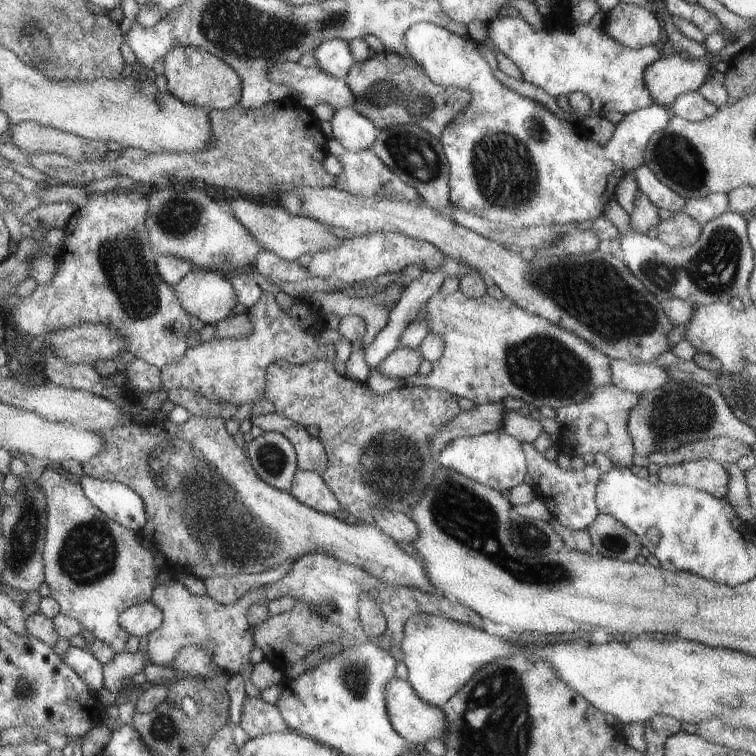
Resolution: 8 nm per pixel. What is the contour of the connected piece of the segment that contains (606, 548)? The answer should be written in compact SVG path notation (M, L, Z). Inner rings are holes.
M599 514L587 526L587 532L591 536L591 554L621 562L633 562L641 550L639 538L609 514Z

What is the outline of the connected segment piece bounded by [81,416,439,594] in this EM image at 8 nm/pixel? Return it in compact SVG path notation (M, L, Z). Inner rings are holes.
M189 416L183 424L171 424L169 420L153 424L121 424L99 434L103 438L103 450L81 464L83 476L123 484L141 498L145 524L135 534L135 540L153 554L159 572L189 574L201 580L215 576L247 576L267 572L279 564L297 562L307 554L325 554L341 560L341 564L363 568L369 576L389 586L439 594L431 580L427 580L423 564L401 550L399 544L375 524L345 524L329 514L299 504L289 492L279 492L261 482L247 460L245 448L235 444L221 418Z

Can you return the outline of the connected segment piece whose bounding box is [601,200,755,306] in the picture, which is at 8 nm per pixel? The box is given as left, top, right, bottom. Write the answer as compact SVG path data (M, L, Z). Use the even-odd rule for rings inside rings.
M617 200L607 202L603 222L613 224L619 230L619 250L613 254L635 276L643 288L653 294L661 304L665 300L689 300L695 306L729 304L745 286L753 270L753 252L747 242L747 218L735 212L723 212L709 220L695 244L683 250L669 248L655 238L647 238L643 232L629 230L629 216L619 208Z

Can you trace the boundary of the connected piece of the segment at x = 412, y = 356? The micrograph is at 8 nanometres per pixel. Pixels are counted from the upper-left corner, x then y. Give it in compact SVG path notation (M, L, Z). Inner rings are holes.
M401 346L383 358L379 362L379 366L375 368L375 372L383 374L387 378L407 378L407 376L417 374L421 362L423 360L421 360L419 350Z

